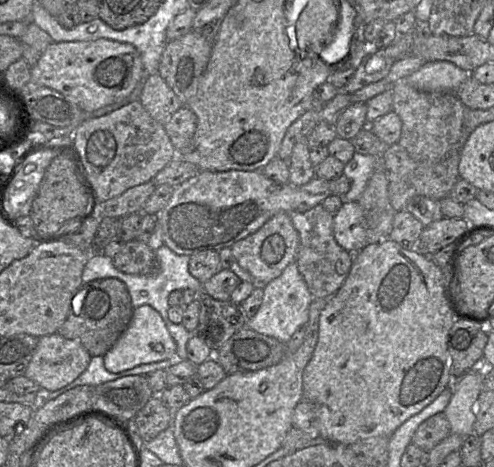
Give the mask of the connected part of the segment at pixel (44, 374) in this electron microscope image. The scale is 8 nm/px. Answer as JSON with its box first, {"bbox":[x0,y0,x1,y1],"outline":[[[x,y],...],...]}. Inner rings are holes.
{"bbox":[24,333,91,392],"outline":[[[54,333],[39,338],[24,376],[37,383],[41,390],[55,392],[77,379],[91,358],[80,342]]]}

